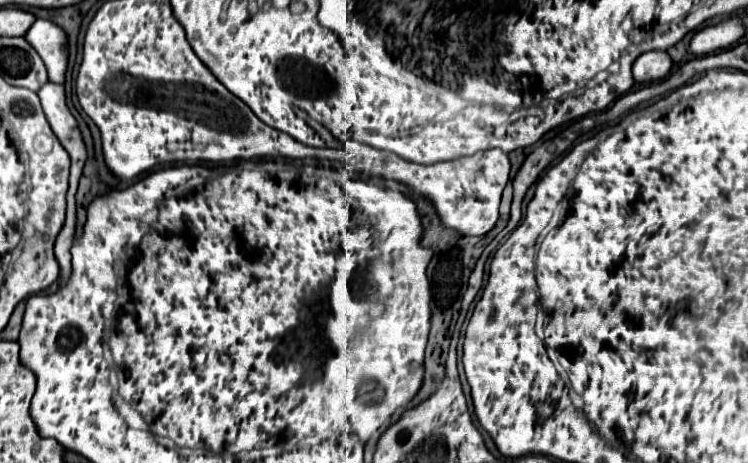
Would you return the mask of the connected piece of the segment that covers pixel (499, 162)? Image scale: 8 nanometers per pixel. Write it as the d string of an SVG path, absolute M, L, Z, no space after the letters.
M488 149L470 157L460 157L436 165L418 165L394 153L388 153L384 155L384 175L388 179L404 183L416 195L428 199L434 205L444 227L454 229L462 235L486 235L498 219L500 195L510 175L510 161L508 155L500 149Z

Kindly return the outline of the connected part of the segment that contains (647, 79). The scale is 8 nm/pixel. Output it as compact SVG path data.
M664 51L644 53L632 65L634 83L654 83L654 81L660 81L660 79L666 77L670 67L672 67L672 61L670 61L668 53L664 53Z

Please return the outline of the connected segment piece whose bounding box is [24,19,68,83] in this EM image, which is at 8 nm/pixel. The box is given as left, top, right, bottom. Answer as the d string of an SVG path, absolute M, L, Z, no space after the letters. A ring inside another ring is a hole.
M36 19L34 25L28 29L24 39L36 49L36 53L42 57L46 69L48 69L48 79L52 83L64 83L64 73L66 73L66 33L52 21L48 19Z

